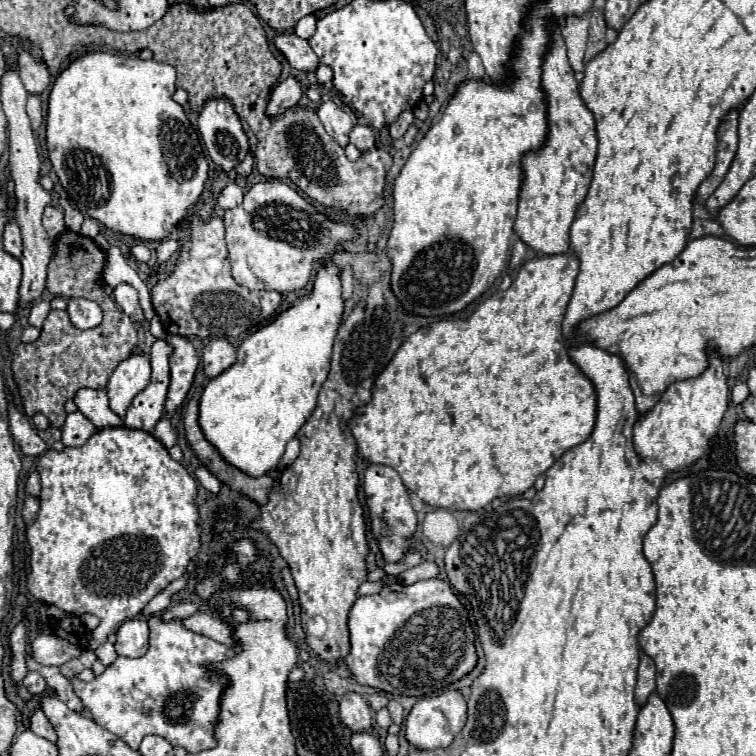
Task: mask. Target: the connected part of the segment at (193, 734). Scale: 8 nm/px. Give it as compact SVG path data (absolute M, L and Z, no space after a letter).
M150 616L148 624L148 652L136 660L118 658L92 682L72 678L76 696L100 726L120 736L134 750L138 750L140 740L148 734L162 736L172 746L182 746L188 752L212 748L216 744L212 740L212 720L216 720L224 680L202 664L234 656L234 650L212 638L188 632L180 620L162 622L160 616Z

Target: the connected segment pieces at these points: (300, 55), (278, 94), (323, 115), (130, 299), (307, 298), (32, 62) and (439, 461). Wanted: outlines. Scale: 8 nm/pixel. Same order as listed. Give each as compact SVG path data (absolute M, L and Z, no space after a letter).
M280 32L274 36L274 46L292 68L302 72L318 68L316 54L312 52L310 44L304 38L298 38L296 34L290 34L290 32Z
M294 76L282 80L270 94L268 106L266 106L266 116L274 118L278 114L284 114L288 108L294 108L302 96L302 88Z
M324 102L320 108L318 108L318 118L322 120L326 132L340 144L340 146L346 146L348 144L348 134L354 126L352 118L342 110L338 108L334 102Z
M118 284L112 292L114 296L114 302L134 320L134 322L140 322L144 320L144 314L142 314L142 308L138 304L138 292L134 286L130 284Z
M326 258L318 268L312 290L300 300L294 300L290 308L280 312L276 320L262 326L258 332L248 334L238 346L238 360L234 366L212 378L200 396L198 422L206 440L218 448L218 452L232 466L248 472L250 476L262 476L280 464L286 442L296 436L302 424L316 408L316 396L330 370L332 344L342 320L344 300L340 284L340 268L332 258Z
M20 54L18 64L20 64L20 78L28 94L42 94L42 90L46 90L46 86L50 84L50 72L46 64L36 60L32 54Z
M570 252L560 256L544 256L528 260L522 264L516 280L508 290L484 298L468 318L444 318L426 328L418 328L410 338L406 338L402 346L396 350L394 358L376 378L370 402L356 408L354 412L356 416L348 420L348 428L356 440L358 454L362 456L362 460L394 468L400 474L404 486L410 492L418 494L432 508L450 510L454 506L454 510L480 510L498 496L518 496L526 492L530 486L534 486L534 480L540 474L544 474L566 450L582 444L594 428L594 416L596 416L594 388L590 386L590 380L578 370L578 366L570 362L560 332L560 324L564 320L564 312L572 296L576 276L578 276L578 260Z

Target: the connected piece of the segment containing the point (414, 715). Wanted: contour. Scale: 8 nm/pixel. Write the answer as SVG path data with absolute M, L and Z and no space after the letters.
M446 688L438 696L426 696L414 704L406 718L406 740L414 744L416 748L434 750L434 748L446 748L452 744L454 736L464 728L468 718L468 702L464 700L462 692L456 688Z

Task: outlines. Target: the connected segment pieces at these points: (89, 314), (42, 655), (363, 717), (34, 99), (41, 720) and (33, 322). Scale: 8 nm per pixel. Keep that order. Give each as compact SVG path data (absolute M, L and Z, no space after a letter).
M72 298L68 302L68 314L72 324L80 330L94 328L102 322L102 308L96 302L86 298Z
M40 634L32 642L32 658L44 666L62 666L64 662L82 654L82 648L68 644L50 634Z
M346 694L340 700L340 718L354 732L368 732L372 728L372 710L360 694Z
M28 96L26 112L28 112L28 118L30 118L32 130L36 132L36 130L38 130L38 126L42 124L42 102L40 102L40 98L38 98L38 96Z
M36 710L36 712L32 714L32 718L30 718L30 730L32 730L34 734L50 740L50 742L56 742L56 732L54 732L52 724L48 722L48 718L44 716L42 710Z
M42 302L42 304L34 304L34 306L32 306L32 310L30 310L30 316L28 316L30 326L42 328L42 324L44 324L44 320L46 320L48 312L50 312L50 304L44 304L44 302Z

